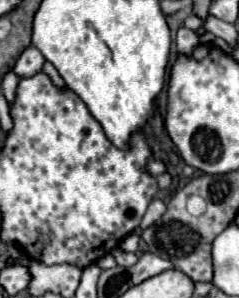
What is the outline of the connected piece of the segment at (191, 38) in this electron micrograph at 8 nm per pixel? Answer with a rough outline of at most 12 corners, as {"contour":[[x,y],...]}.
{"contour":[[181,26],[175,42],[181,54],[199,44],[197,32]]}

